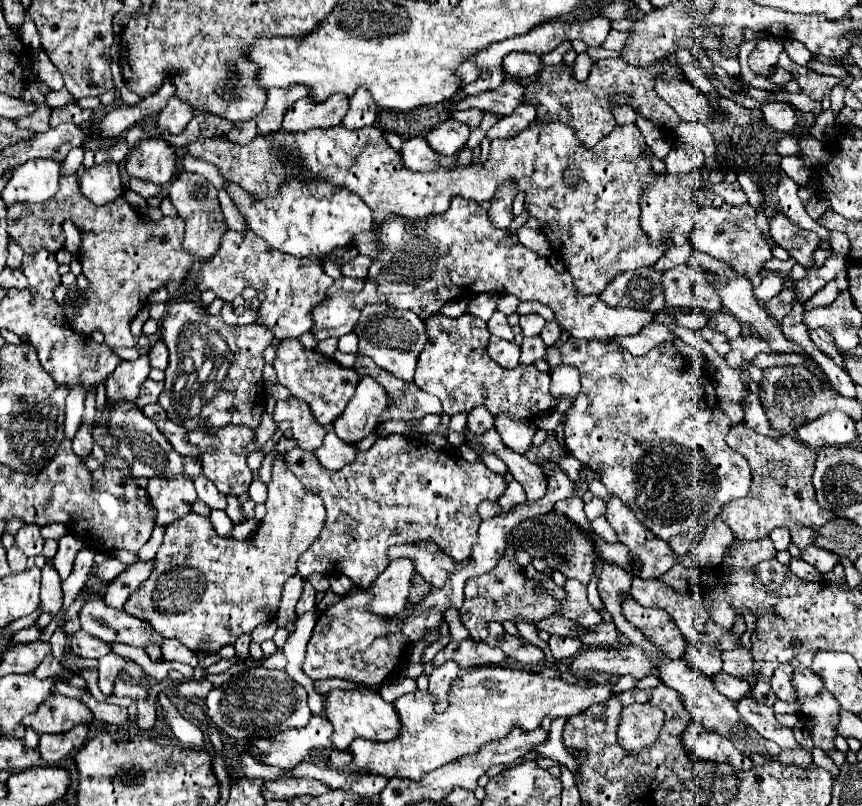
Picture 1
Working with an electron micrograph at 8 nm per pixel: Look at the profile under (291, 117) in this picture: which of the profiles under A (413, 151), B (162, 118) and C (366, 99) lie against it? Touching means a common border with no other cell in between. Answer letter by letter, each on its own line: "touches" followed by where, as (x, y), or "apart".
A: apart
B: apart
C: touches (348, 109)

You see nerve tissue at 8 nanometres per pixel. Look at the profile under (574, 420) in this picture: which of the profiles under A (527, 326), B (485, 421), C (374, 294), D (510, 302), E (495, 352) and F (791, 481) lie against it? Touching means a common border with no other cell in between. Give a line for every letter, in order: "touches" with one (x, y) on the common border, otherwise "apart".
A: apart
B: apart
C: touches (590, 339)
D: apart
E: apart
F: touches (749, 466)

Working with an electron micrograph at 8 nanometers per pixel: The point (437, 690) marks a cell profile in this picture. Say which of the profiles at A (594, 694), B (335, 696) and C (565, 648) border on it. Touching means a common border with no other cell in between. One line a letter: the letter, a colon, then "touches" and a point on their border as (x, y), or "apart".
A: touches (449, 699)
B: apart
C: apart

